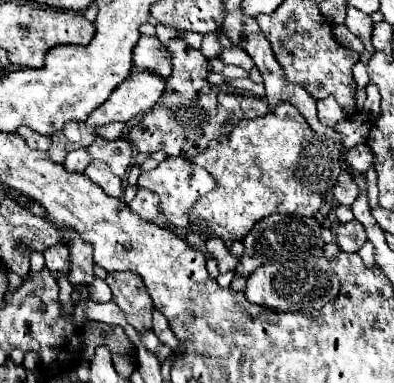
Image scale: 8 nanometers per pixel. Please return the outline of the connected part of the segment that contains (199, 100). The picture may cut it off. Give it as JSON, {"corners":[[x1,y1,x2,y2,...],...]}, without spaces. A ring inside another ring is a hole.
{"corners":[[172,39,168,49,172,55,172,75,166,79,166,97,162,97,162,101,158,101,158,105,154,105,154,109,142,117,142,123,130,131,130,141,140,153,164,151,172,157,190,159,196,153,202,153,212,139,224,141,234,125,242,119,256,119,268,113,264,99,226,93,220,87,208,85,204,79,208,75,206,57,198,49,190,47,184,39]]}

